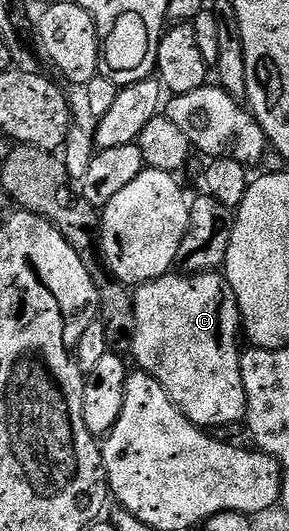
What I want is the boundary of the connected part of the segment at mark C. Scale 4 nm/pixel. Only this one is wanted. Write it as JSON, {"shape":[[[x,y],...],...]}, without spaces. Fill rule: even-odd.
{"shape":[[[172,272],[163,275],[155,282],[145,282],[134,291],[133,301],[135,303],[135,331],[131,337],[130,353],[135,354],[135,362],[142,373],[153,376],[165,388],[169,400],[173,400],[176,408],[183,413],[193,425],[200,428],[212,428],[211,426],[231,426],[234,422],[242,423],[247,416],[247,397],[245,396],[245,384],[241,380],[241,364],[239,356],[241,345],[241,319],[239,317],[239,305],[235,299],[235,293],[231,285],[227,283],[222,273],[212,272],[209,274],[184,274]]]}

